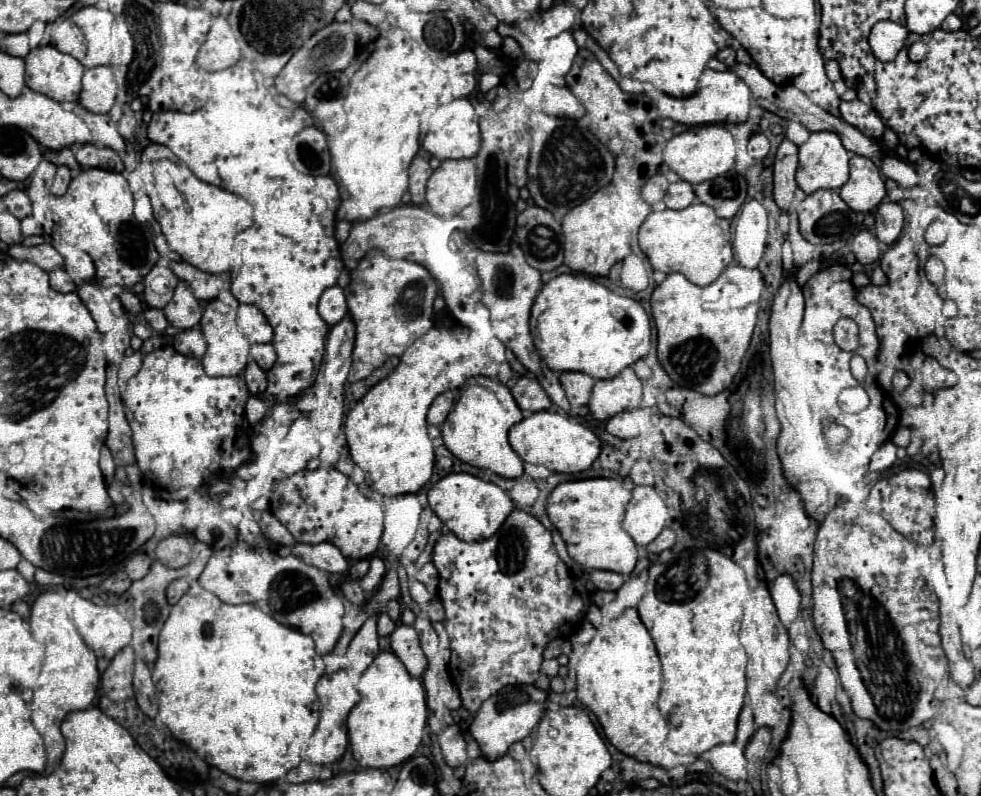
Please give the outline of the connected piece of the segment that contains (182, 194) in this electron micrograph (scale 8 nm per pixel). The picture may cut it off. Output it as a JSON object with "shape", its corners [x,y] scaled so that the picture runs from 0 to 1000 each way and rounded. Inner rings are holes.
{"shape":[[[154,180],[146,190],[142,217],[172,310],[180,315],[187,328],[205,340],[219,345],[235,340],[235,303],[242,293],[260,280],[258,258],[242,242],[201,225],[199,217],[180,195],[174,192],[172,185],[162,180]]]}

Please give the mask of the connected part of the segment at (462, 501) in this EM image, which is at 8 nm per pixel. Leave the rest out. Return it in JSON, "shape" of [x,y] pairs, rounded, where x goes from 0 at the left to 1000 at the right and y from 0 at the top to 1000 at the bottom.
{"shape":[[[460,594],[443,607],[437,617],[437,634],[448,647],[452,660],[474,680],[490,680],[501,675],[523,639],[519,622],[509,609],[478,594]]]}

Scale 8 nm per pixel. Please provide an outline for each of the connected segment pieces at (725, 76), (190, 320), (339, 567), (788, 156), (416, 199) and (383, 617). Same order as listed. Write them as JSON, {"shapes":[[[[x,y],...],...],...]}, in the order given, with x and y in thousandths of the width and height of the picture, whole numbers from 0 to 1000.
{"shapes":[[[[717,89],[713,99],[713,112],[704,122],[690,124],[676,119],[670,127],[669,136],[677,148],[683,148],[688,155],[708,160],[723,155],[757,155],[764,147],[766,134],[766,112],[751,97],[747,89]]],[[[189,353],[180,358],[176,376],[168,386],[168,396],[172,406],[180,413],[197,413],[205,406],[207,386],[197,373],[197,366],[193,363],[193,358],[189,358]]],[[[303,682],[299,687],[299,695],[307,700],[311,707],[329,715],[333,720],[350,720],[356,715],[356,705],[352,705],[350,695],[339,682],[323,682],[323,685]]],[[[798,175],[790,192],[788,205],[788,247],[796,265],[804,265],[808,255],[808,245],[812,237],[810,230],[810,215],[812,215],[812,182],[808,182],[804,175]]],[[[423,197],[417,210],[417,240],[421,245],[421,255],[431,258],[433,255],[433,240],[435,240],[435,225],[439,222],[441,212],[437,202],[431,197]]],[[[388,770],[388,773],[386,773],[386,798],[388,798],[388,800],[399,798],[403,788],[405,788],[405,783],[403,783],[403,780],[399,780],[394,770]]]]}

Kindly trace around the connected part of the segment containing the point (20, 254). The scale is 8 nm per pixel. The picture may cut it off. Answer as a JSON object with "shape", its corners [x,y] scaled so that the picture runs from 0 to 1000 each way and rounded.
{"shape":[[[17,305],[17,308],[9,310],[9,320],[15,325],[21,325],[21,328],[34,328],[36,333],[40,333],[48,343],[64,330],[62,320],[50,305],[42,305],[42,308]]]}

